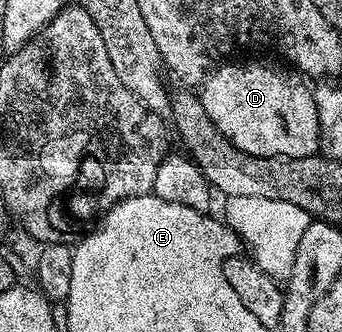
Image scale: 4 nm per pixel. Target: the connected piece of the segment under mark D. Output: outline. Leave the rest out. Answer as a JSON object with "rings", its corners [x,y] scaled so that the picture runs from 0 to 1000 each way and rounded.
{"rings":[[[684,187],[640,193],[585,265],[596,331],[652,416],[740,470],[889,476],[921,467],[933,443],[915,274],[895,268],[880,253],[886,244],[833,202],[673,190]]]}

